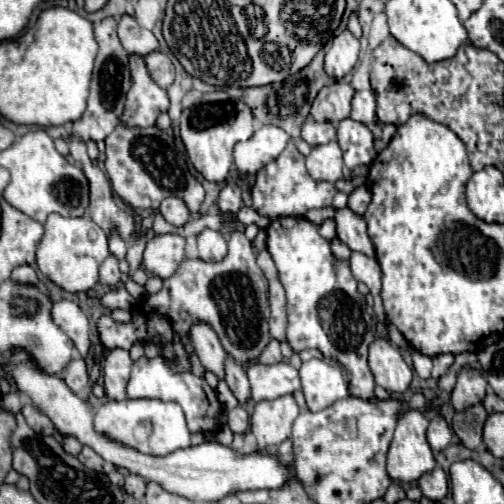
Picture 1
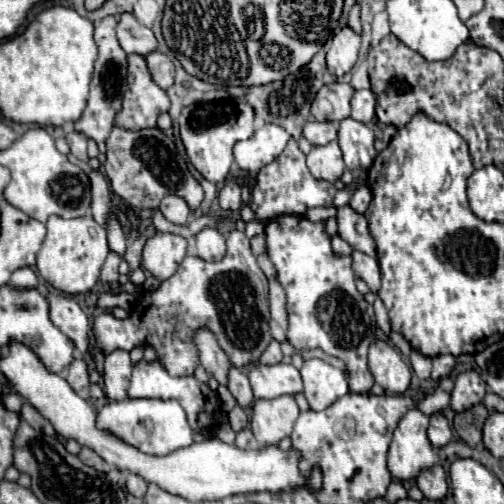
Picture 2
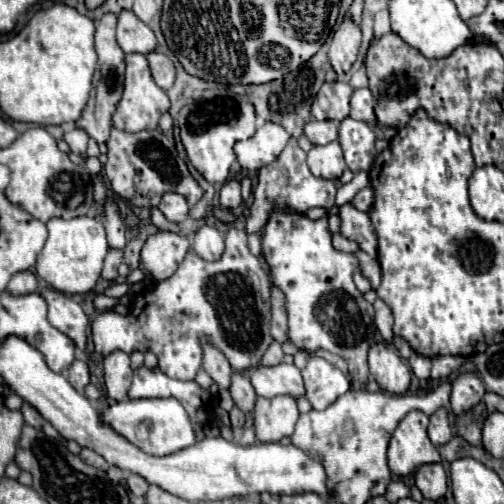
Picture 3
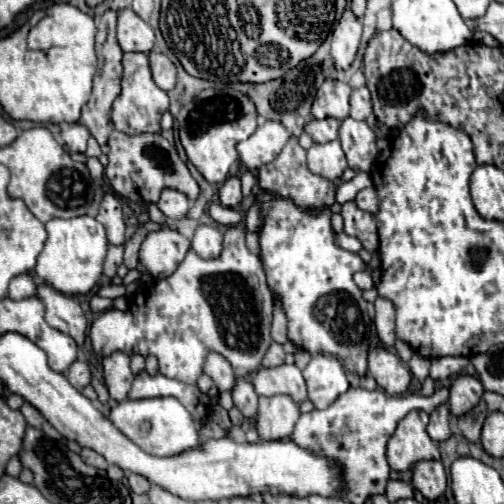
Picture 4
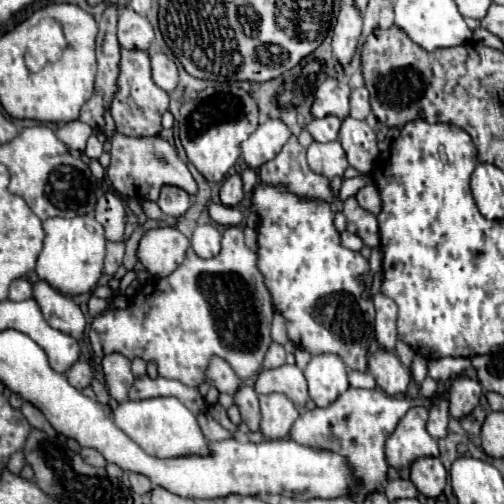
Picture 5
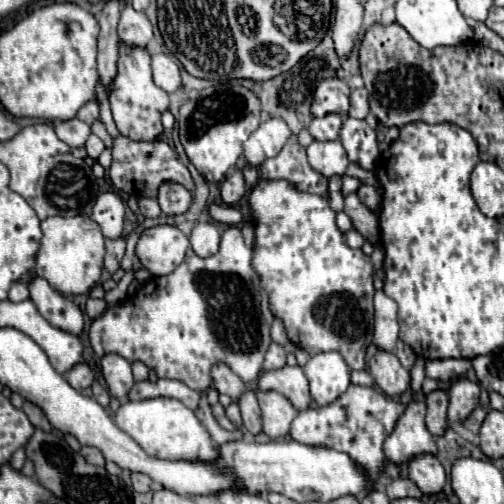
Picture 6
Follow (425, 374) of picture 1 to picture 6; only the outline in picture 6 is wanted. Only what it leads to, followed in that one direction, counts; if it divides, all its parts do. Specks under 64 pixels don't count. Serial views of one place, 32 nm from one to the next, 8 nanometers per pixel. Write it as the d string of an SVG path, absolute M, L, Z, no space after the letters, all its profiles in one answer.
M418 358L410 372L412 372L410 386L412 386L414 398L408 402L408 406L402 412L400 420L396 422L392 434L384 442L384 454L394 464L408 462L410 458L426 454L426 452L436 454L436 440L424 424L424 416L426 416L424 394L422 394L424 360Z

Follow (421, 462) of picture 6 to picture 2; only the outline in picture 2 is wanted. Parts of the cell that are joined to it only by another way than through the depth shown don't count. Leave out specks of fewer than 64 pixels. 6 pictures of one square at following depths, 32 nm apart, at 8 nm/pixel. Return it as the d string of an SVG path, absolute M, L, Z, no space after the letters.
M440 464L420 472L416 476L416 484L428 500L442 500L446 496L446 490L448 490L446 474L444 474L444 468Z

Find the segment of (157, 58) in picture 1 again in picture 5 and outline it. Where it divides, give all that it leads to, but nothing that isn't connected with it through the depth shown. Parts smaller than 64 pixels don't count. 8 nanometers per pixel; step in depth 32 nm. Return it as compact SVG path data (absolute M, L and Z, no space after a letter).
M152 54L152 78L156 86L166 92L172 92L178 86L178 68L166 54Z

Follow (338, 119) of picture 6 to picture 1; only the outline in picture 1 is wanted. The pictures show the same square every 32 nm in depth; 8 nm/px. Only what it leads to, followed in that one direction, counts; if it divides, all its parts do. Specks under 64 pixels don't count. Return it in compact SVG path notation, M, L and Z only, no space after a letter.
M306 120L306 124L302 126L302 138L310 144L310 146L318 146L318 144L328 144L332 140L336 140L336 126L328 124L328 122L316 122L316 120Z

